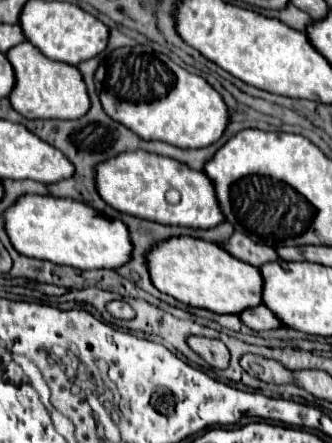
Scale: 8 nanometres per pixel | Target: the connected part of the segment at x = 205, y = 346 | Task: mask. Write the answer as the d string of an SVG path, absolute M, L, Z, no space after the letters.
M188 337L188 345L212 367L216 369L226 369L230 365L230 353L226 345L218 339L206 339L206 337Z

